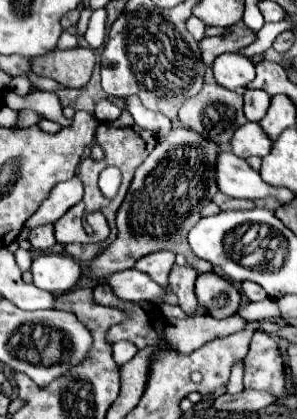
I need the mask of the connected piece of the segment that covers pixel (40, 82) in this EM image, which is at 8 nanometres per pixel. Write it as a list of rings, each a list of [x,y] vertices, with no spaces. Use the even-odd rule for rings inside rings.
[[[30,72],[30,80],[32,80],[32,86],[38,86],[38,90],[57,91],[59,89],[65,89],[64,86],[61,86],[56,81],[50,78],[40,78],[34,72]]]

